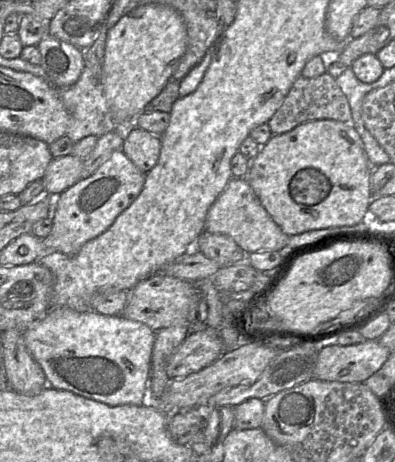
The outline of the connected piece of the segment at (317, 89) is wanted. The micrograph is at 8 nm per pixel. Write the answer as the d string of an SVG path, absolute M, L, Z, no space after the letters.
M324 73L316 78L299 76L285 97L281 107L267 124L272 135L275 135L288 132L307 121L330 119L351 123L351 117L351 108L348 100L338 86L336 79L328 73Z

